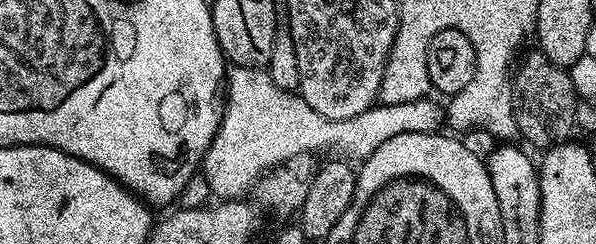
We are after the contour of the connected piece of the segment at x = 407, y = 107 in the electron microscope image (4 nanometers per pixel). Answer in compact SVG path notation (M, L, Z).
M236 66L230 67L227 72L227 91L223 96L223 111L221 114L221 125L215 134L215 138L211 142L211 146L205 151L205 159L203 161L203 177L209 184L209 191L217 198L237 198L245 192L254 187L257 181L261 179L265 173L270 172L272 168L279 164L285 164L289 160L294 160L296 156L307 156L310 154L318 154L317 152L333 152L329 154L340 154L345 158L352 158L354 156L357 162L364 162L369 155L375 150L379 150L379 146L383 142L387 142L387 138L395 138L399 134L411 134L412 132L436 132L442 125L446 123L447 112L444 107L441 108L433 101L433 98L426 98L423 100L415 100L413 102L399 102L398 104L383 104L376 103L372 108L367 109L363 114L359 114L355 118L347 118L346 120L332 120L331 118L323 118L323 114L319 114L315 110L311 110L311 106L307 106L307 102L300 94L292 92L285 92L279 86L275 86L275 82L271 82L268 71L259 68L239 68Z

